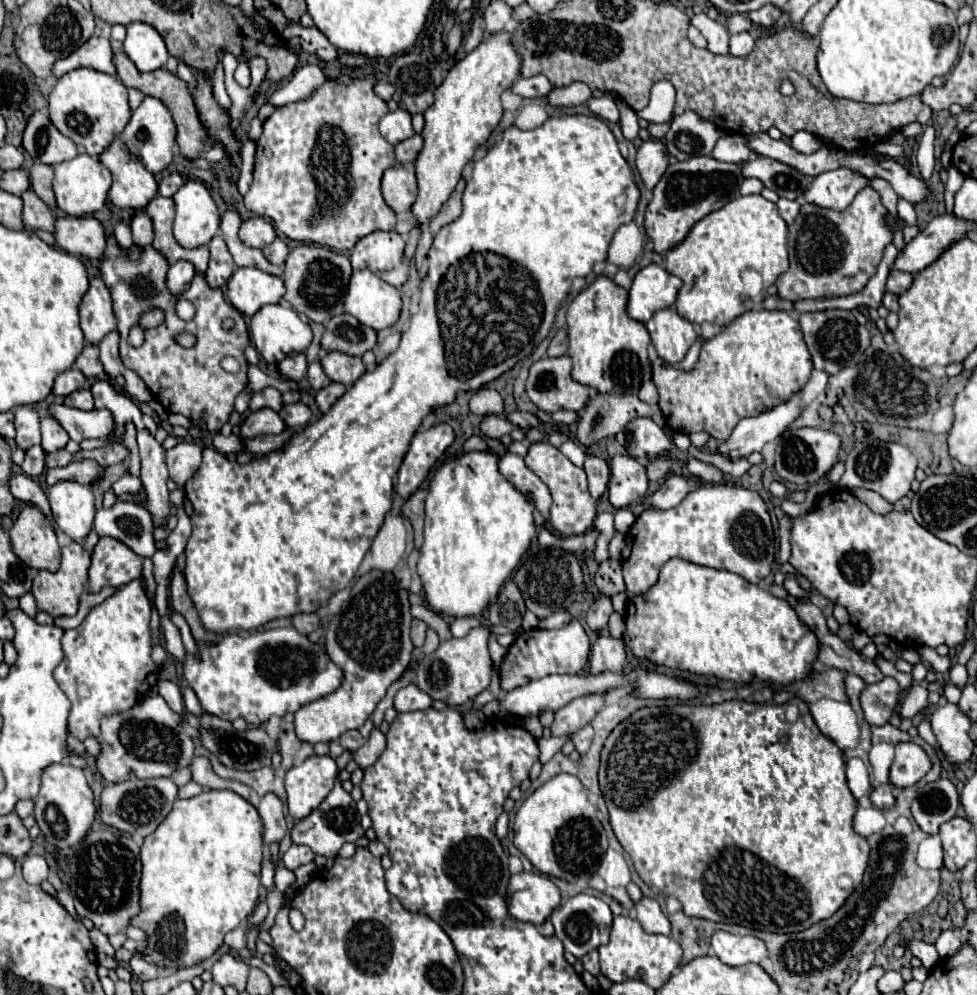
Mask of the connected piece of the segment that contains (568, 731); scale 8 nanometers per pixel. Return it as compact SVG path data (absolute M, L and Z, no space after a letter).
M588 695L588 697L578 697L570 701L566 707L558 709L554 715L554 723L550 727L554 737L564 737L572 735L584 725L592 721L592 717L602 709L604 705L604 695Z

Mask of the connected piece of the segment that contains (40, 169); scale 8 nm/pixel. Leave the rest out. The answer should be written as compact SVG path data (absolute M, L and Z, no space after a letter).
M34 161L32 169L30 169L30 183L32 183L32 189L36 191L36 195L48 205L48 207L56 207L56 201L54 201L54 193L52 193L52 175L54 175L54 169L46 163L38 163Z

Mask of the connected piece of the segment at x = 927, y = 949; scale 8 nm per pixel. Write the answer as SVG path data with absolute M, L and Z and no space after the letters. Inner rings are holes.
M910 941L910 943L904 943L904 947L908 947L920 961L926 969L934 967L934 963L938 963L940 956L936 947L930 945L930 943L924 943L924 941Z

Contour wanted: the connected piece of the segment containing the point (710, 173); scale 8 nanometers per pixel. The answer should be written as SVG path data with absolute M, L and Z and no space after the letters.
M694 157L690 161L670 165L654 187L654 199L646 209L646 233L654 241L654 251L664 253L672 249L686 237L696 221L736 199L744 181L740 167L740 163L724 163L714 157Z

